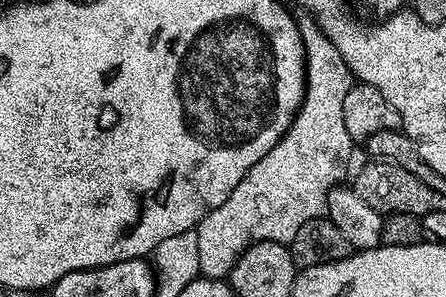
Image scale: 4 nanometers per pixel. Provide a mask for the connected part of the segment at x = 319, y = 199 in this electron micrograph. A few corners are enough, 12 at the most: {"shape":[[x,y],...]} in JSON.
{"shape":[[315,19],[306,82],[278,145],[196,227],[198,269],[224,279],[262,241],[325,214],[354,141],[353,73]]}

